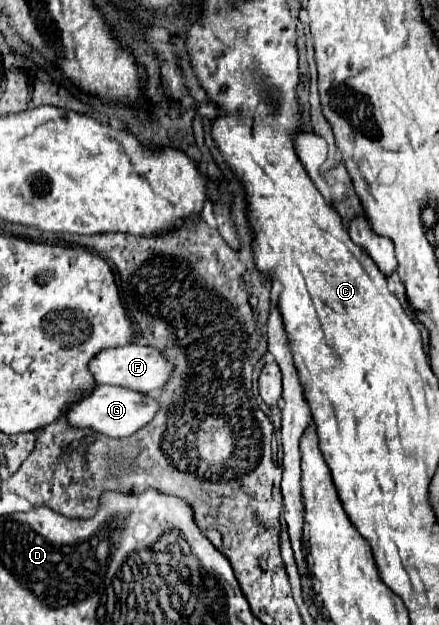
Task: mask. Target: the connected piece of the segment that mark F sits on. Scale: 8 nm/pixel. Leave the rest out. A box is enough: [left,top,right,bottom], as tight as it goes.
[89,344,173,392]

